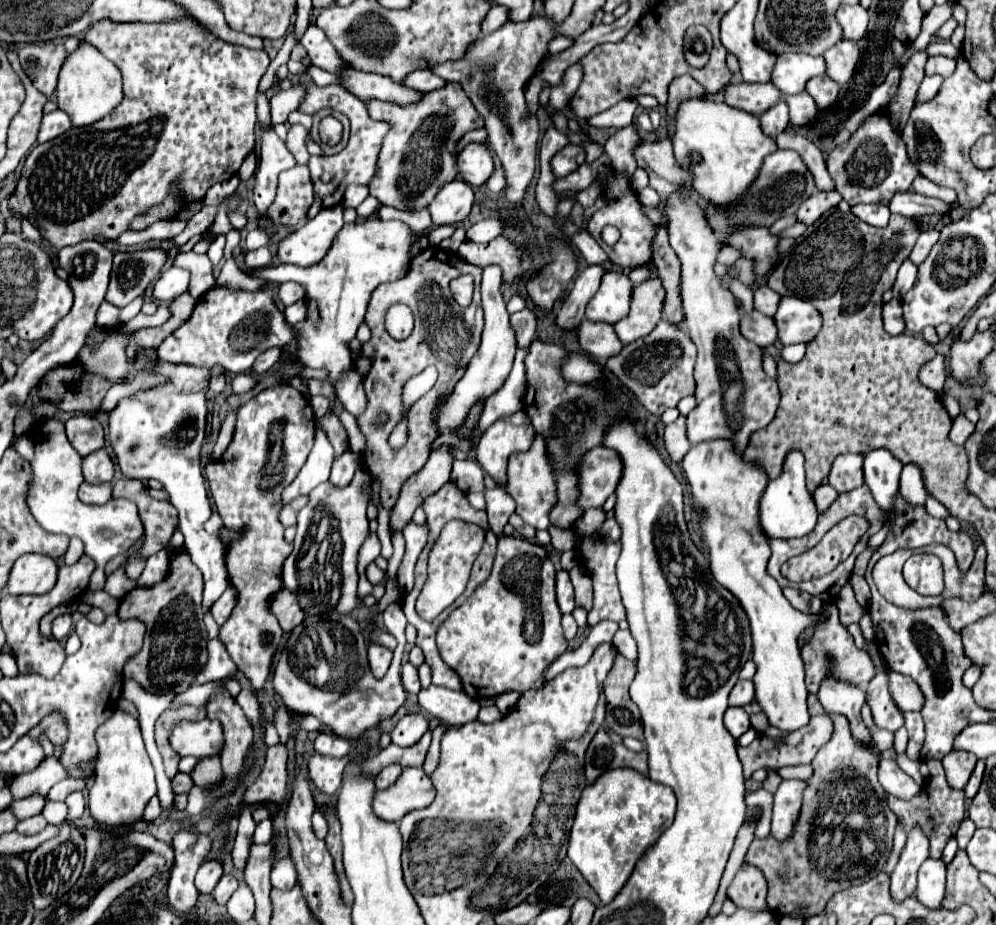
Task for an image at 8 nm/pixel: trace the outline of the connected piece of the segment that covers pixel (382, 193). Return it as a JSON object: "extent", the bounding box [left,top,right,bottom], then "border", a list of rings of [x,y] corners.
{"extent":[368,82,484,210],"border":[[[452,82],[440,90],[428,92],[424,100],[414,106],[380,104],[380,100],[372,100],[368,110],[374,120],[388,120],[392,124],[382,144],[370,194],[378,198],[380,204],[394,206],[398,210],[426,208],[434,200],[436,192],[456,178],[456,160],[450,156],[456,140],[460,140],[466,132],[484,126],[482,116],[478,116],[460,84]]]}

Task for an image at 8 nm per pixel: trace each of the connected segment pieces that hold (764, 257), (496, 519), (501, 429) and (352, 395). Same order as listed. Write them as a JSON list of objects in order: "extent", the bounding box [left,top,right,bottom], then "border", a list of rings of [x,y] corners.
[{"extent":[728,228,776,276],"border":[[[738,228],[736,234],[728,236],[728,244],[742,250],[744,256],[752,256],[756,260],[756,274],[762,276],[776,262],[776,242],[766,228]]]},{"extent":[486,486,514,536],"border":[[[498,486],[486,490],[486,512],[488,512],[488,524],[492,532],[500,536],[504,526],[508,524],[508,518],[514,514],[514,500],[506,490]]]},{"extent":[476,412,534,486],"border":[[[516,412],[516,416],[498,420],[482,434],[476,442],[476,460],[498,486],[504,486],[508,458],[514,452],[526,452],[532,442],[534,428],[528,416],[524,416],[524,412]]]},{"extent":[336,368,366,416],"border":[[[354,368],[344,372],[344,376],[336,382],[336,398],[352,416],[360,416],[364,412],[366,396],[362,388],[362,376]]]}]

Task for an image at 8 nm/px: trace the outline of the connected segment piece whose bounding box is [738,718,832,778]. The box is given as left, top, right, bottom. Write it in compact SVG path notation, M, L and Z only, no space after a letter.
M818 718L818 722L810 722L804 730L796 730L790 732L784 738L770 738L770 736L760 736L756 738L750 746L742 748L738 746L738 756L740 762L744 764L744 778L750 778L758 768L782 768L782 766L796 766L796 764L810 764L816 756L816 752L820 750L820 746L824 746L832 736L832 720L824 720Z

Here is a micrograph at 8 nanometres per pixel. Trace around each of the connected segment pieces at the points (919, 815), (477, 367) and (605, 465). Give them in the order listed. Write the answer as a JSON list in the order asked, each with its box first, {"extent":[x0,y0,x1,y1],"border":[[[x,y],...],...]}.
[{"extent":[886,760,964,858],"border":[[[940,760],[930,762],[930,790],[920,792],[920,802],[906,802],[890,794],[886,794],[886,798],[888,798],[888,808],[898,816],[898,824],[904,828],[904,832],[920,828],[930,840],[930,858],[940,858],[944,846],[948,844],[948,840],[954,838],[964,818],[964,792],[948,786],[942,762]]]},{"extent":[436,266,516,430],"border":[[[486,266],[482,274],[482,308],[484,308],[484,332],[482,332],[482,344],[476,352],[476,356],[470,360],[462,380],[456,384],[456,392],[452,392],[452,400],[448,404],[442,404],[436,412],[436,424],[440,424],[440,430],[456,428],[456,424],[464,422],[464,414],[468,414],[468,408],[474,404],[474,400],[482,400],[498,392],[508,378],[508,372],[512,370],[514,352],[516,352],[516,334],[510,326],[510,314],[506,310],[502,292],[502,270],[499,266]]]},{"extent":[580,448,622,510],"border":[[[594,448],[580,464],[580,496],[582,510],[598,508],[616,490],[622,476],[622,460],[612,448]]]}]

